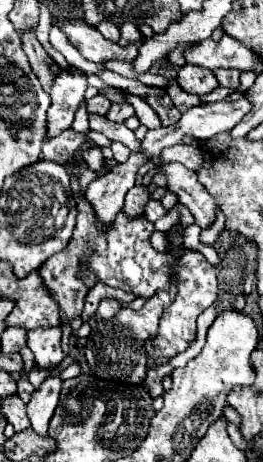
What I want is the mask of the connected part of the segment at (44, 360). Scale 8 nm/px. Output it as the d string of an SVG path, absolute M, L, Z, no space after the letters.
M38 328L28 332L28 348L34 354L34 364L40 370L56 368L66 358L62 352L62 330L60 328Z

